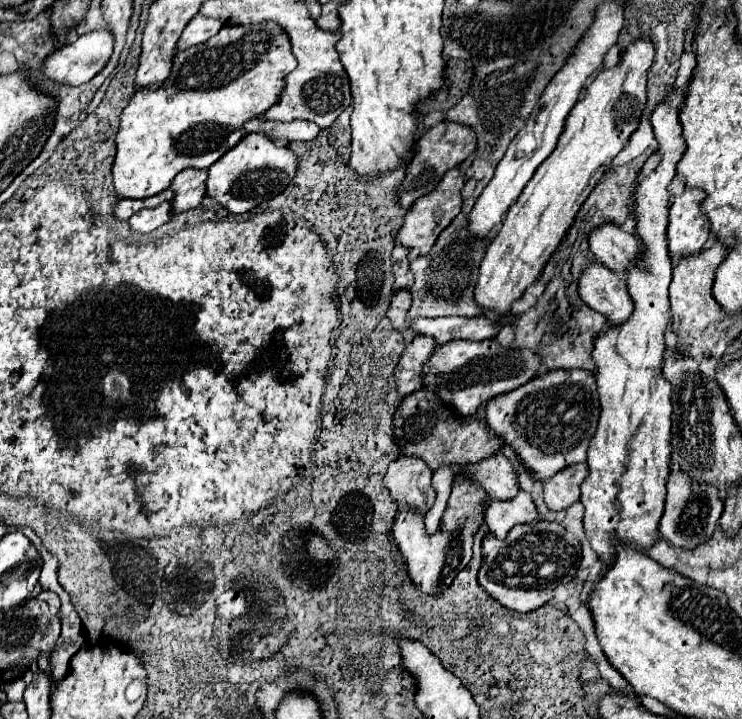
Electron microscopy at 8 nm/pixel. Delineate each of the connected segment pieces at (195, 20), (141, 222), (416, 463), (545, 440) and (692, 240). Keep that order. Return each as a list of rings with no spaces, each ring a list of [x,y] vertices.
[[[201,14],[193,16],[191,22],[185,26],[181,38],[177,40],[177,52],[183,52],[191,46],[197,46],[197,44],[203,44],[205,40],[209,40],[213,34],[217,34],[221,30],[221,22],[213,20],[213,18],[205,18]]]
[[[169,202],[157,206],[157,208],[151,208],[151,210],[141,210],[137,214],[133,214],[127,222],[129,222],[129,228],[133,232],[143,232],[143,234],[149,234],[153,232],[155,228],[159,228],[161,224],[169,222],[171,218],[171,208],[169,208]]]
[[[401,456],[389,464],[383,484],[399,508],[411,508],[419,514],[425,514],[435,502],[431,474],[431,468],[427,468],[423,460]]]
[[[587,370],[547,372],[485,404],[487,426],[515,450],[533,480],[543,482],[545,504],[551,510],[565,510],[579,500],[579,486],[587,476],[587,464],[577,462],[587,458],[587,446],[595,434],[597,420],[597,386],[593,372]]]
[[[685,188],[681,196],[675,196],[669,208],[667,242],[669,252],[677,258],[697,256],[705,250],[709,238],[709,226],[701,214],[701,194],[695,188]]]

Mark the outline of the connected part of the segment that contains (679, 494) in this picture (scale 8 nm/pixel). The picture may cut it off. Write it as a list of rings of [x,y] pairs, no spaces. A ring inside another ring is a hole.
[[[671,472],[667,482],[667,498],[665,498],[665,512],[661,516],[659,532],[661,538],[669,544],[685,550],[693,550],[701,544],[705,544],[721,518],[723,512],[723,500],[717,494],[717,488],[709,488],[705,484],[693,484],[687,476],[681,476],[679,472]]]

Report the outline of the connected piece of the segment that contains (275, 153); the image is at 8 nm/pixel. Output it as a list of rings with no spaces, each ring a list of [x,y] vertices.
[[[247,134],[235,148],[225,152],[207,172],[207,196],[223,204],[233,214],[249,212],[251,208],[281,194],[297,168],[295,154],[285,146],[277,146],[263,134]]]

